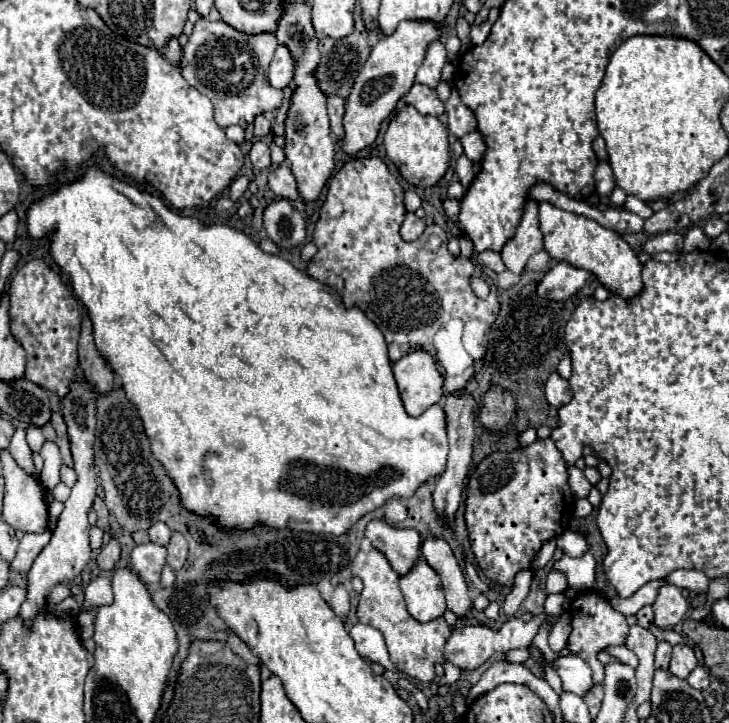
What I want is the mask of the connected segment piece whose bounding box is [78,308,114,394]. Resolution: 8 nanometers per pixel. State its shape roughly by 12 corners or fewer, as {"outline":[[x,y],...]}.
{"outline":[[82,308],[78,362],[98,394],[112,390],[114,372],[94,344]]}

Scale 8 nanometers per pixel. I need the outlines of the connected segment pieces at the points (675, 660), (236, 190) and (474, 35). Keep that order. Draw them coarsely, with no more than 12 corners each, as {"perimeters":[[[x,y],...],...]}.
{"perimeters":[[[674,646],[670,672],[686,678],[696,666],[692,646]],[[238,176],[230,188],[228,198],[236,202],[248,188],[248,178]],[[490,22],[472,26],[472,44],[482,44],[490,34]]]}

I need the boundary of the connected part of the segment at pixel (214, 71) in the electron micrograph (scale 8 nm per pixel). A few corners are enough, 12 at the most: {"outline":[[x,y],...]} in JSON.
{"outline":[[200,18],[180,70],[246,128],[280,108],[268,84],[274,34]]}

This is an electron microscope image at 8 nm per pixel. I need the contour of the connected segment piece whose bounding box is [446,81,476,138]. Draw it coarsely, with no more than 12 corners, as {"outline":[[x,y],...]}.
{"outline":[[454,83],[446,102],[448,128],[454,136],[476,130],[474,114],[462,104]]}

